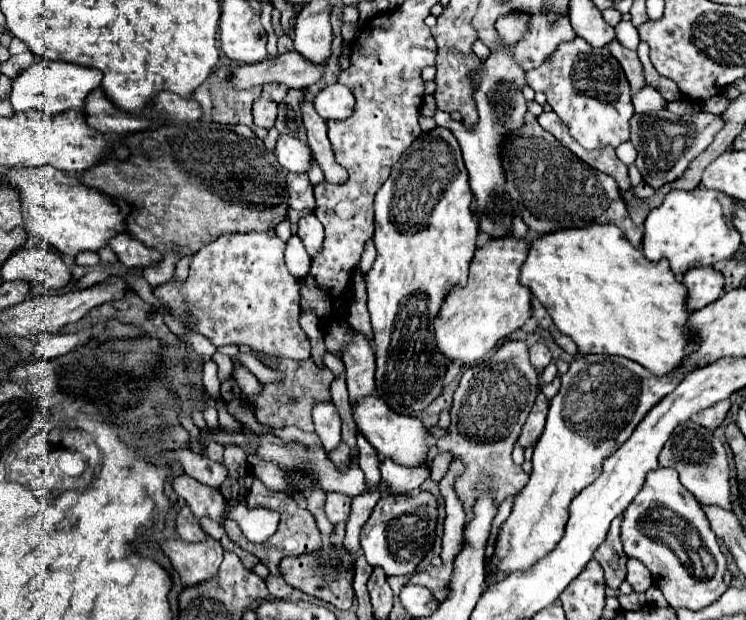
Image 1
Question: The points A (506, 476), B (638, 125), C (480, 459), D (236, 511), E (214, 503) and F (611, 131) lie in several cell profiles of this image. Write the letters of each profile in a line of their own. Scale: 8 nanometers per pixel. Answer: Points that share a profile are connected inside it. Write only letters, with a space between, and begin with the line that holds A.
A C
B
D
E
F

